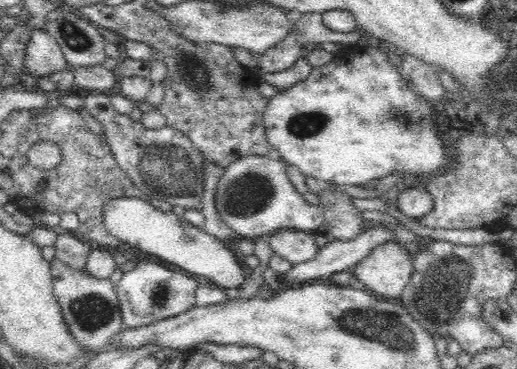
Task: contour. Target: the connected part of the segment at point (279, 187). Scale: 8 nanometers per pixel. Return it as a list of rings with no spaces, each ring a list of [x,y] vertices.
[[[247,155],[224,170],[216,190],[216,207],[221,219],[235,235],[256,240],[276,231],[304,231],[317,234],[323,230],[324,212],[308,204],[290,179],[284,161],[275,155]]]

